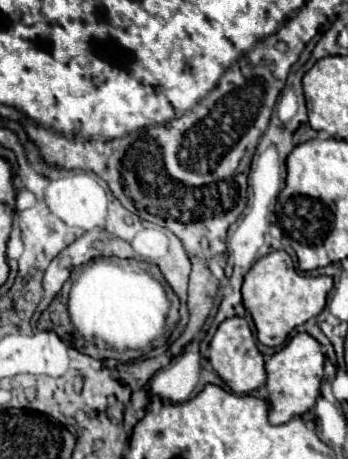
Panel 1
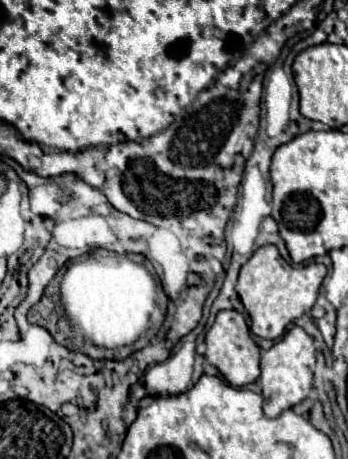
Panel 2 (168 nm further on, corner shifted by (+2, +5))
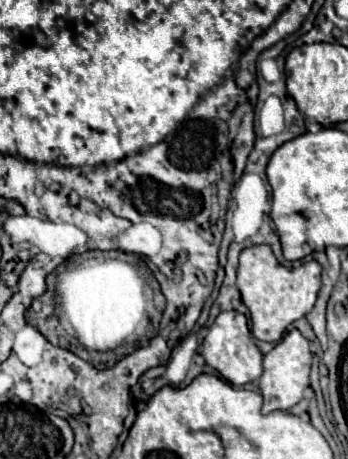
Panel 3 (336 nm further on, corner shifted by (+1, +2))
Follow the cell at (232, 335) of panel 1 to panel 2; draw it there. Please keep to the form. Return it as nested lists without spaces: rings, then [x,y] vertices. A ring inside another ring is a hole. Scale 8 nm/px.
[[[221,310],[217,314],[215,324],[211,326],[211,330],[205,336],[205,344],[207,344],[205,360],[209,364],[213,364],[231,386],[245,386],[245,384],[251,384],[259,378],[259,374],[261,374],[259,372],[261,350],[253,342],[243,314],[239,314],[237,310]]]

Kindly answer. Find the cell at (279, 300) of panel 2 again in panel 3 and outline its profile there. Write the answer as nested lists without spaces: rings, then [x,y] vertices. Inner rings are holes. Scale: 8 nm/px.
[[[252,245],[240,253],[238,289],[252,317],[252,335],[260,341],[280,341],[286,327],[312,311],[320,291],[320,271],[316,261],[306,261],[298,267],[284,267],[276,261],[270,245]]]

